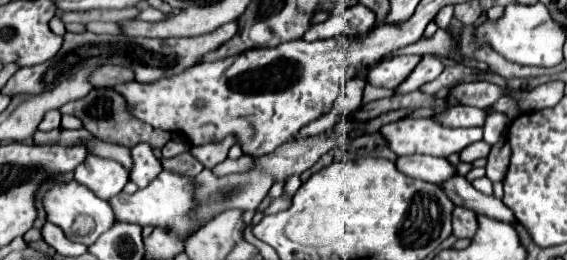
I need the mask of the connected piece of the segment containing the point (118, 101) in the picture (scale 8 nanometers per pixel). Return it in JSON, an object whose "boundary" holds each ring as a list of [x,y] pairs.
{"boundary":[[[94,88],[86,98],[64,104],[60,108],[60,112],[80,118],[84,128],[92,136],[96,136],[96,138],[100,138],[104,142],[110,142],[110,144],[120,144],[120,146],[126,146],[126,148],[134,148],[134,144],[146,142],[146,144],[150,144],[150,148],[160,148],[162,150],[164,144],[170,140],[168,132],[150,128],[148,124],[142,124],[138,118],[130,116],[128,112],[124,116],[124,98],[120,94],[116,94],[112,88]]]}

